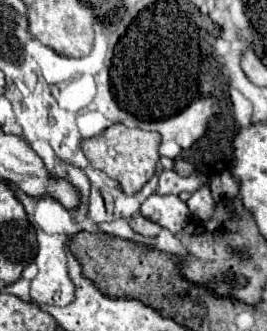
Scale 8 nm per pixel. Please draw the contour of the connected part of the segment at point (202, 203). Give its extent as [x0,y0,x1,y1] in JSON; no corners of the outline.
[187,184,215,222]

